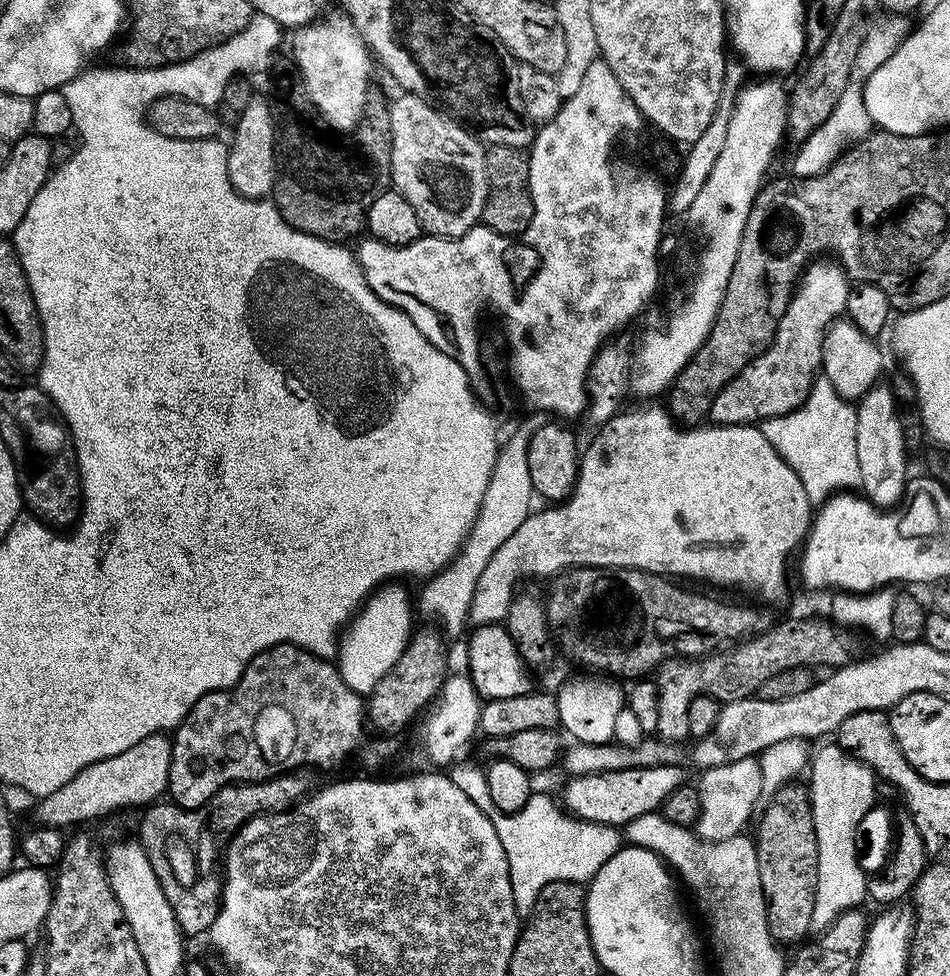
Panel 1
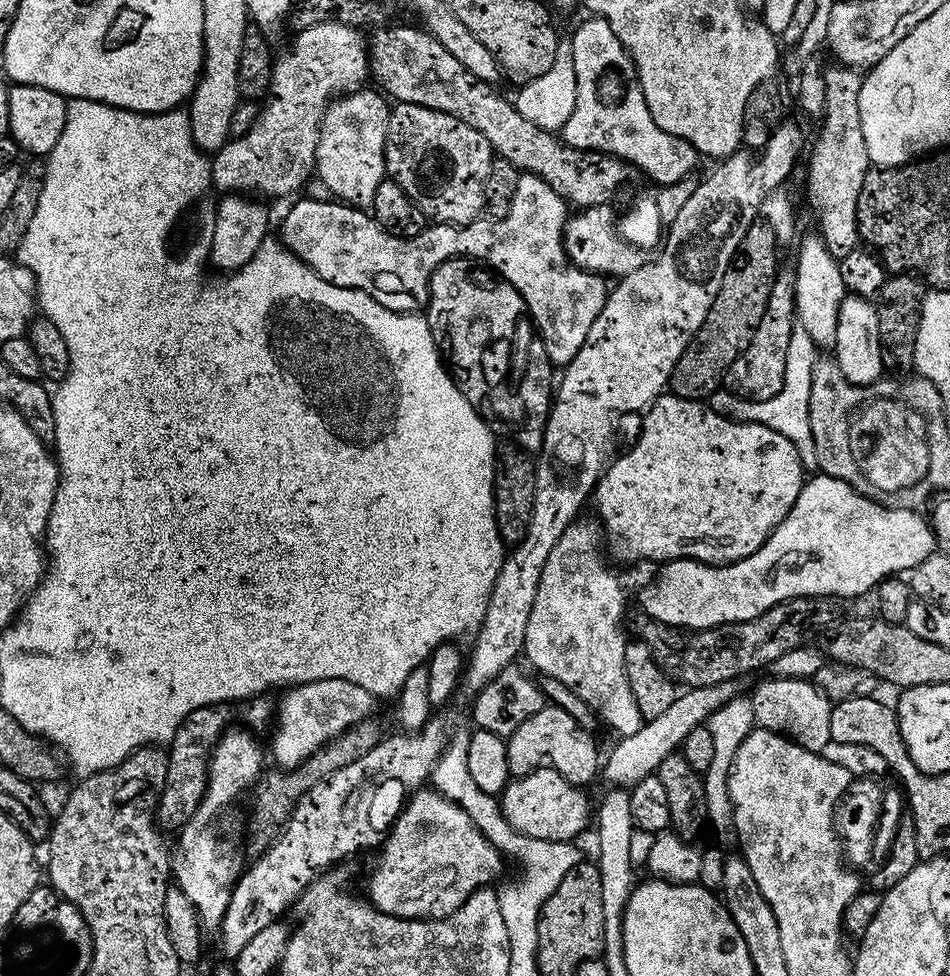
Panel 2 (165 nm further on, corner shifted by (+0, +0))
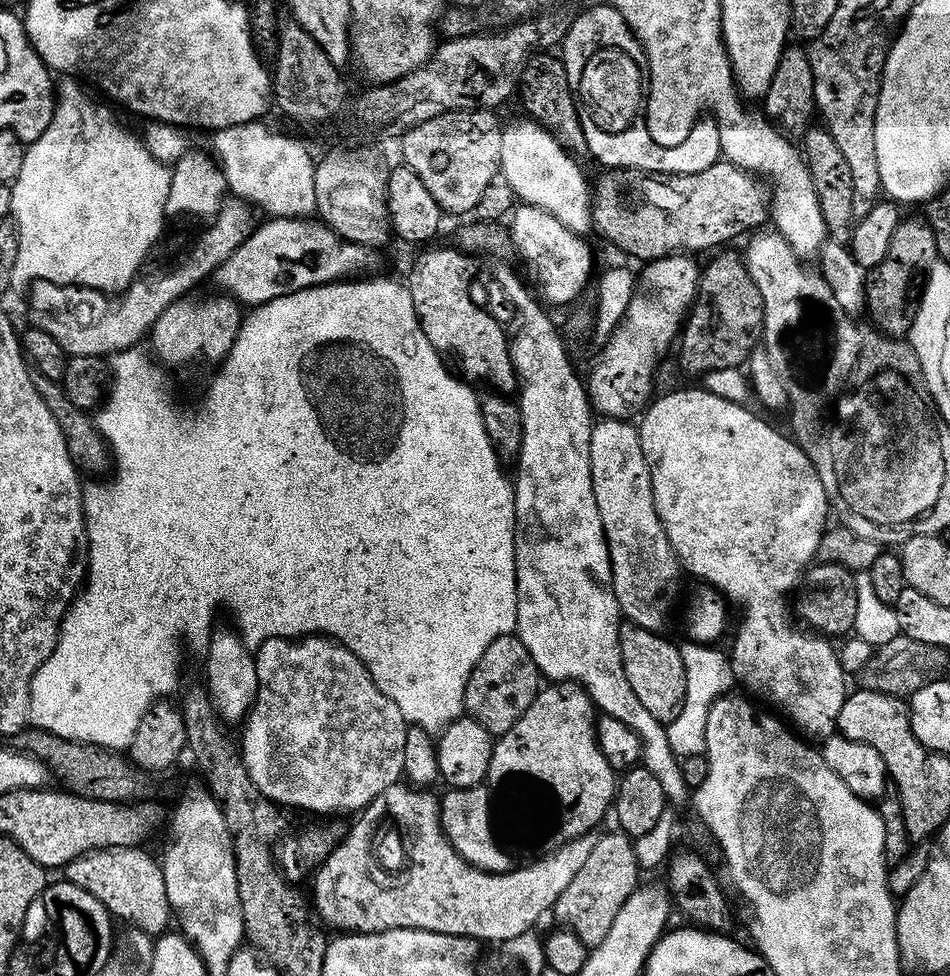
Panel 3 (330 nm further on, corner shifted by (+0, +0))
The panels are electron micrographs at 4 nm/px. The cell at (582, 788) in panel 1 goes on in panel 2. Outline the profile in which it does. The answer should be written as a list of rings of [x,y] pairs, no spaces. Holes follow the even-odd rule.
[[[540,767],[525,776],[509,779],[499,797],[500,808],[509,826],[528,837],[571,843],[590,824],[592,816],[592,806],[590,810],[588,798],[583,792],[581,787],[564,779],[552,767]]]

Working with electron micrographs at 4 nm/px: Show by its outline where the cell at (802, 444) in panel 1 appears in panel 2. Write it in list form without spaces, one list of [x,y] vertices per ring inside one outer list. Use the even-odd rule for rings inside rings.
[[[793,338],[788,347],[786,374],[782,382],[782,390],[778,390],[778,394],[774,394],[774,398],[748,400],[745,396],[739,396],[738,393],[721,386],[718,391],[708,396],[707,407],[711,408],[714,414],[727,420],[738,420],[742,424],[761,424],[782,434],[798,450],[800,463],[804,465],[805,469],[815,469],[818,461],[810,424],[810,390],[818,359],[815,352],[818,352],[818,346],[812,340]]]

